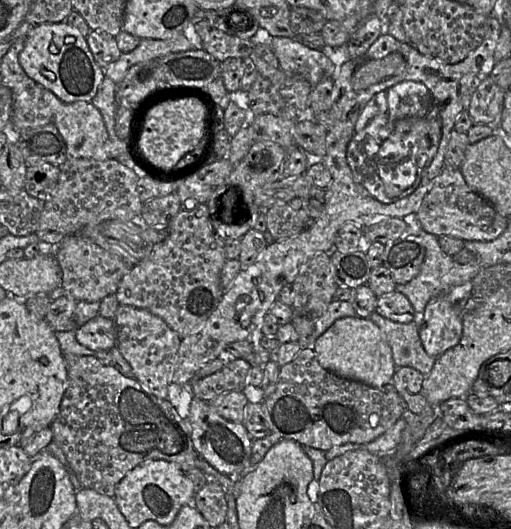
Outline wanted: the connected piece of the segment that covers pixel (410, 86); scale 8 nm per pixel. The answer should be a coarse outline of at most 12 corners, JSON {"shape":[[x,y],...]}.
{"shape":[[402,81],[386,94],[393,123],[424,118],[434,104],[420,82]]}

